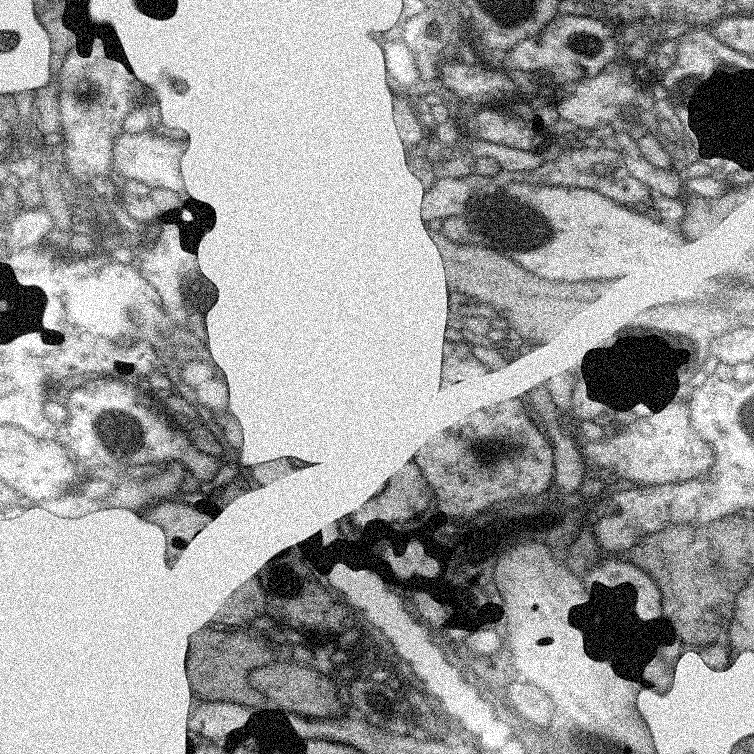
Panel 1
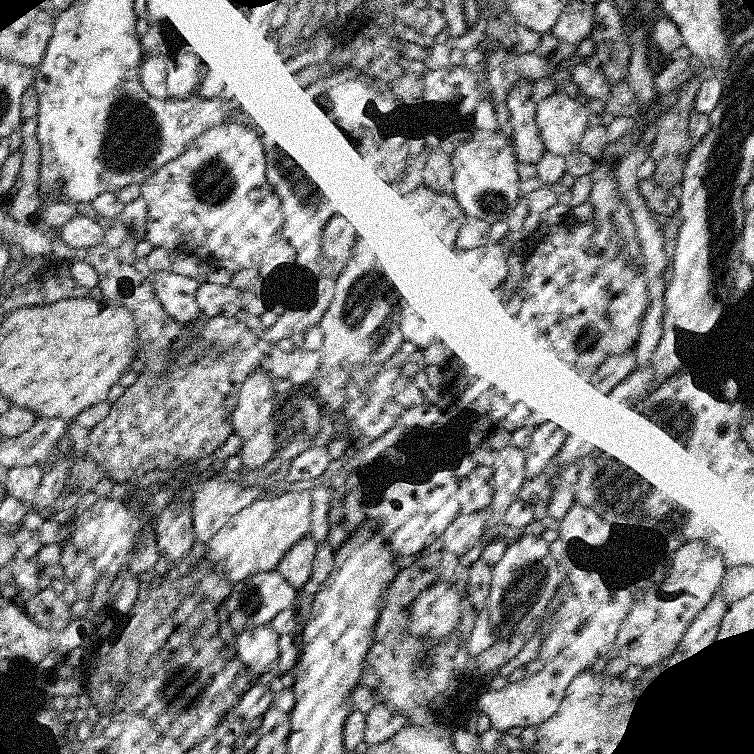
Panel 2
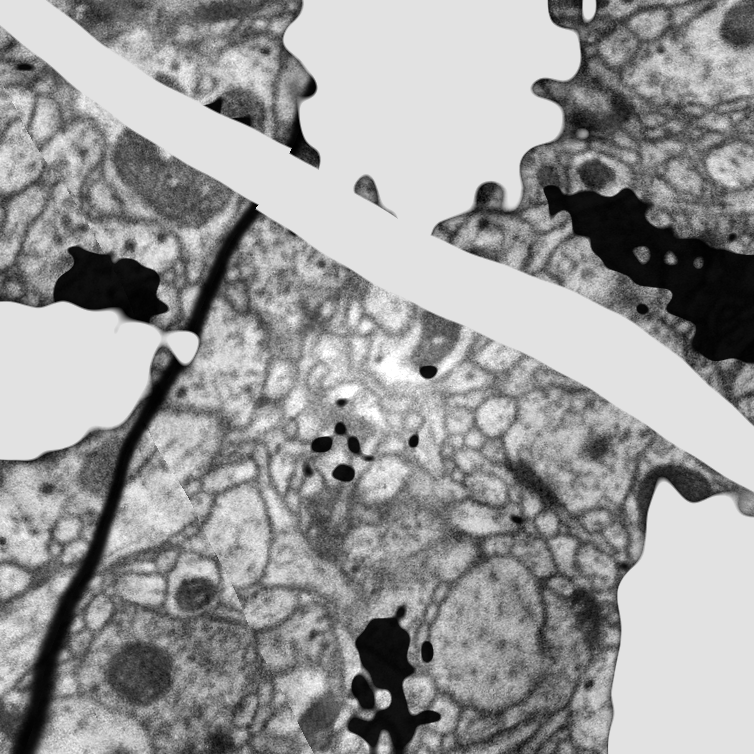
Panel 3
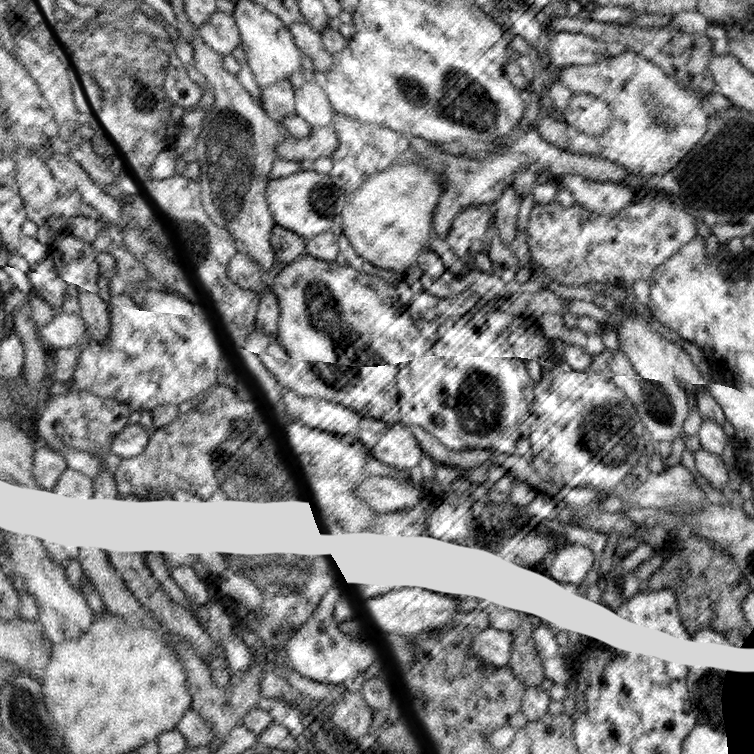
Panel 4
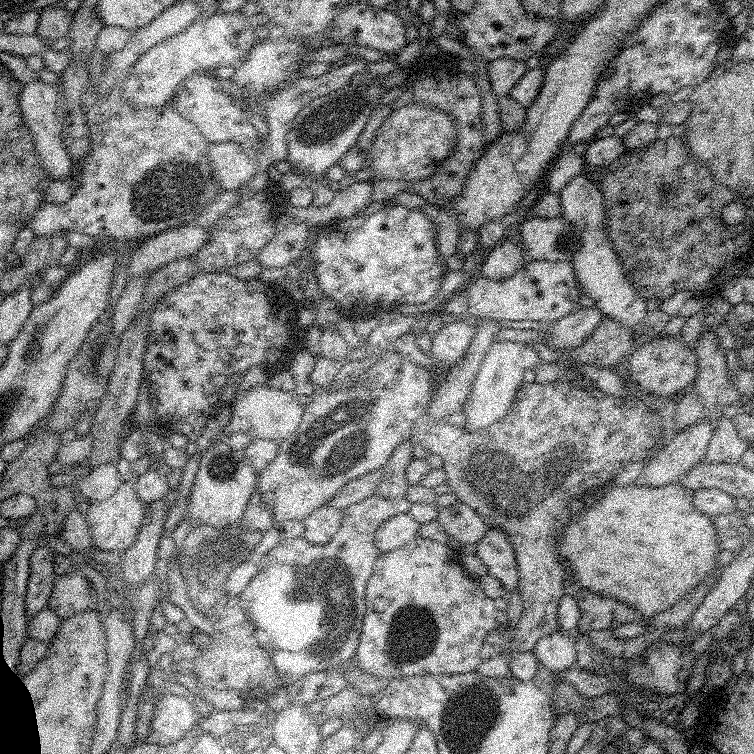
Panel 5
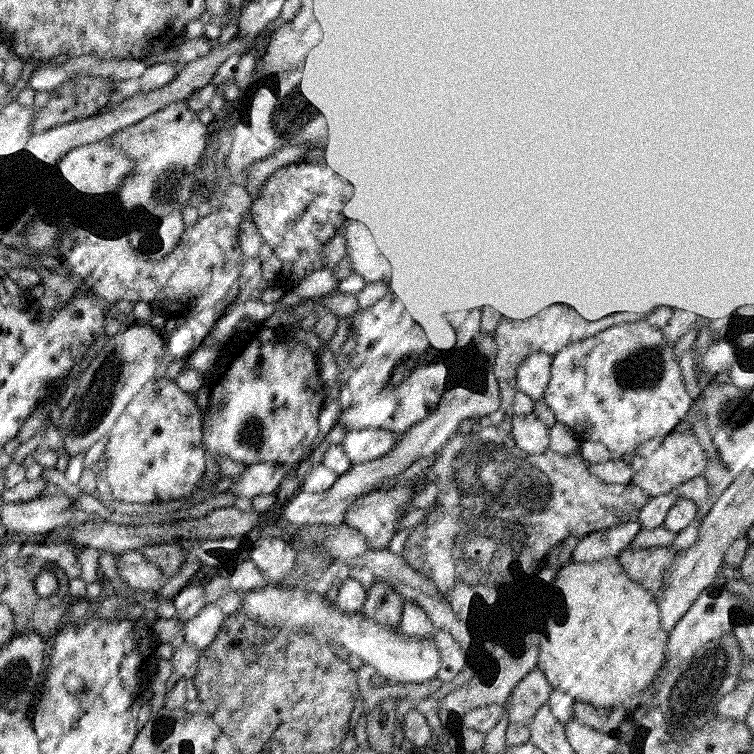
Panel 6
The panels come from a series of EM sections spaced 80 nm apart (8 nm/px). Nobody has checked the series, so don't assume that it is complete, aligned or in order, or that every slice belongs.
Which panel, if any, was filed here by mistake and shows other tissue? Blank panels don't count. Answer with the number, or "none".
1

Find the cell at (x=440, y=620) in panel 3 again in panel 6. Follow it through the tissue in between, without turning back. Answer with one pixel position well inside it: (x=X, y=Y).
(x=603, y=643)

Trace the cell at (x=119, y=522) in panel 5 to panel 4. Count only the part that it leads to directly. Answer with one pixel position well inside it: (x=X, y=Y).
(x=271, y=55)

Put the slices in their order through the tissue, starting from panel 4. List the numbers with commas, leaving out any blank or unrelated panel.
4, 6, 5, 2, 3

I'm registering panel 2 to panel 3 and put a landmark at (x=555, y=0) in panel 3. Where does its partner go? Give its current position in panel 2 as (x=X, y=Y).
(x=646, y=52)

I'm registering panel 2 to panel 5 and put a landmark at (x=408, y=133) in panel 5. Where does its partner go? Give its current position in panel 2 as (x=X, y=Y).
(x=441, y=625)

